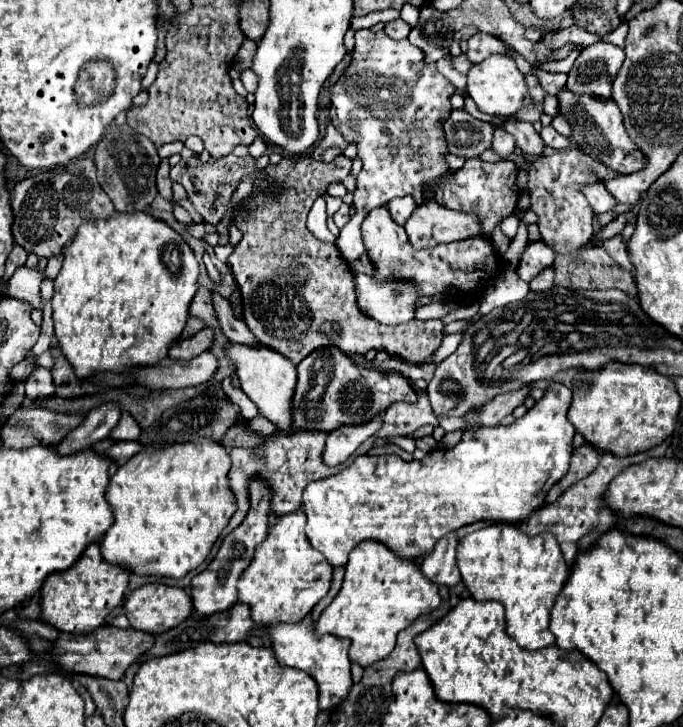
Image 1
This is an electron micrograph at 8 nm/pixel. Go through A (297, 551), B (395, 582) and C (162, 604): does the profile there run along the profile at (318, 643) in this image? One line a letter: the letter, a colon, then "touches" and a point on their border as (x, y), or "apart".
A: touches (289, 622)
B: touches (336, 636)
C: apart

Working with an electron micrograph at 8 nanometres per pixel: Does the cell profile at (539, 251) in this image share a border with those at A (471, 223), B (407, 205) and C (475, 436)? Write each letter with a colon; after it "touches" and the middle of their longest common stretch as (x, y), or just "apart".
A: apart
B: apart
C: apart

